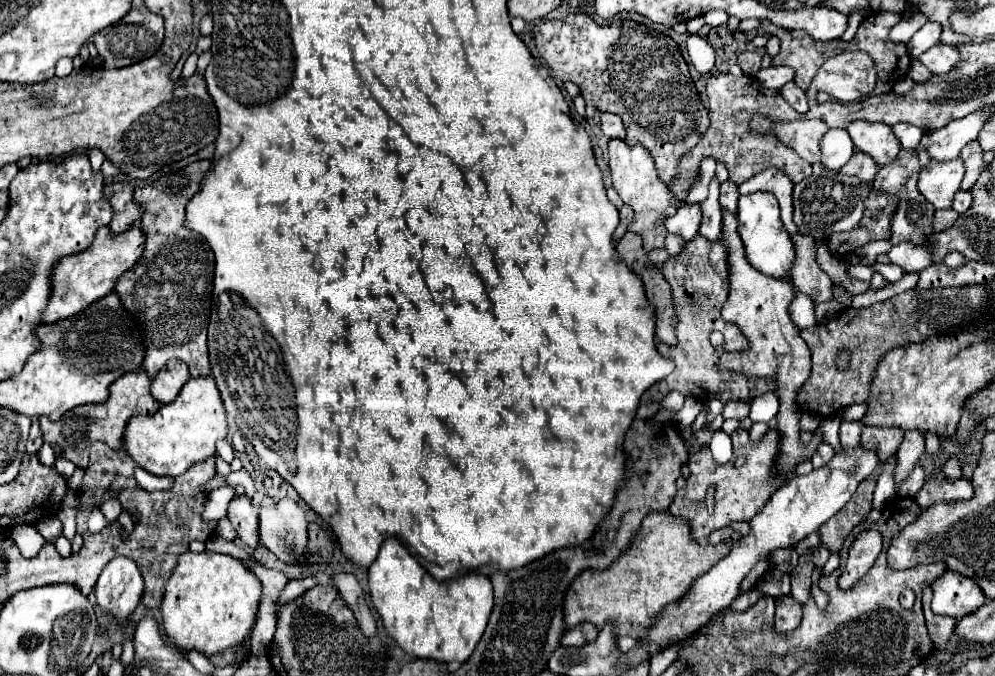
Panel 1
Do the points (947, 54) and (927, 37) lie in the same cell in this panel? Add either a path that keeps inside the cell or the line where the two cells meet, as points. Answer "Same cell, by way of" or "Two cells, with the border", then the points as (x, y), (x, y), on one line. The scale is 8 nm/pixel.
Two cells, with the border (918, 60), (918, 58), (923, 53), (925, 53), (925, 51), (928, 51), (929, 49), (932, 49), (935, 45), (940, 44)

